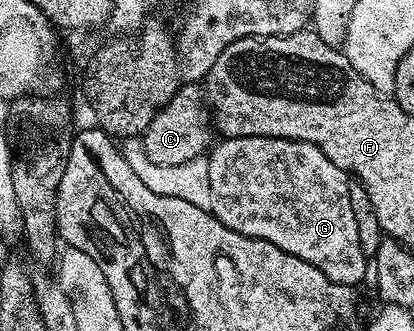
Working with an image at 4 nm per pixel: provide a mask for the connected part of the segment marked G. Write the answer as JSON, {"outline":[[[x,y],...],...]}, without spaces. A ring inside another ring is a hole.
{"outline":[[[230,137],[211,146],[207,154],[210,167],[211,213],[222,224],[254,239],[274,243],[298,259],[306,259],[326,279],[339,285],[359,286],[364,276],[369,276],[370,261],[358,243],[358,219],[350,208],[349,174],[334,167],[314,143],[294,139],[270,137]]]}

